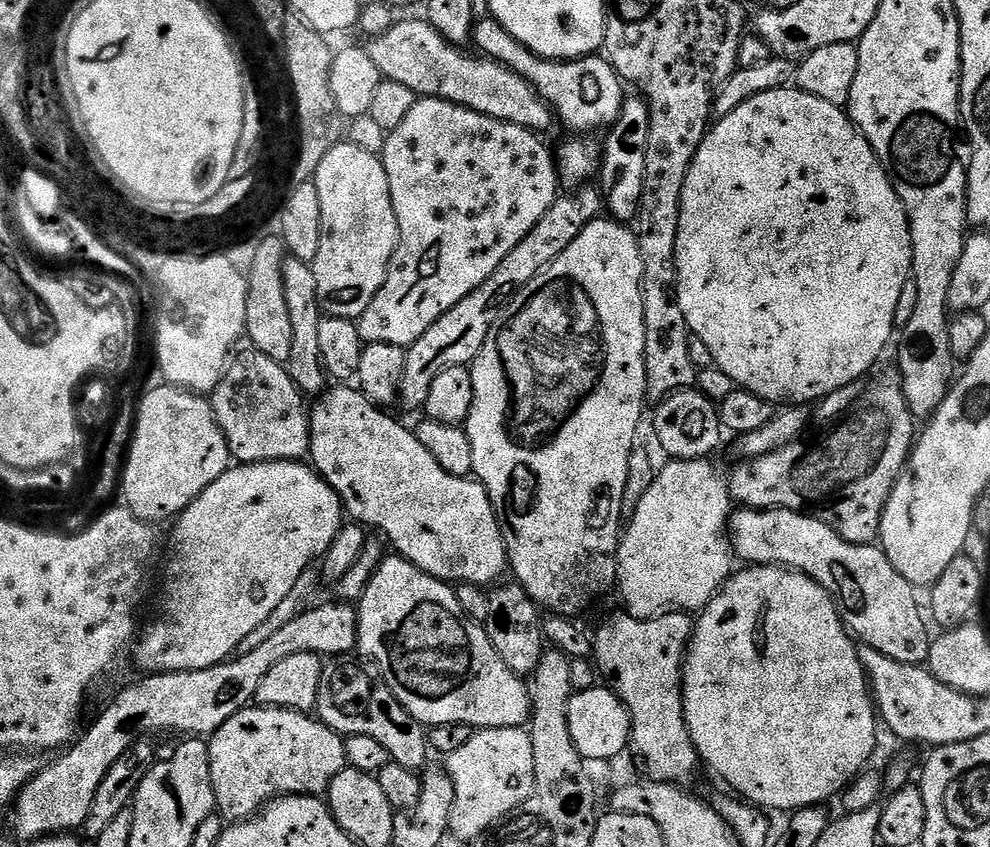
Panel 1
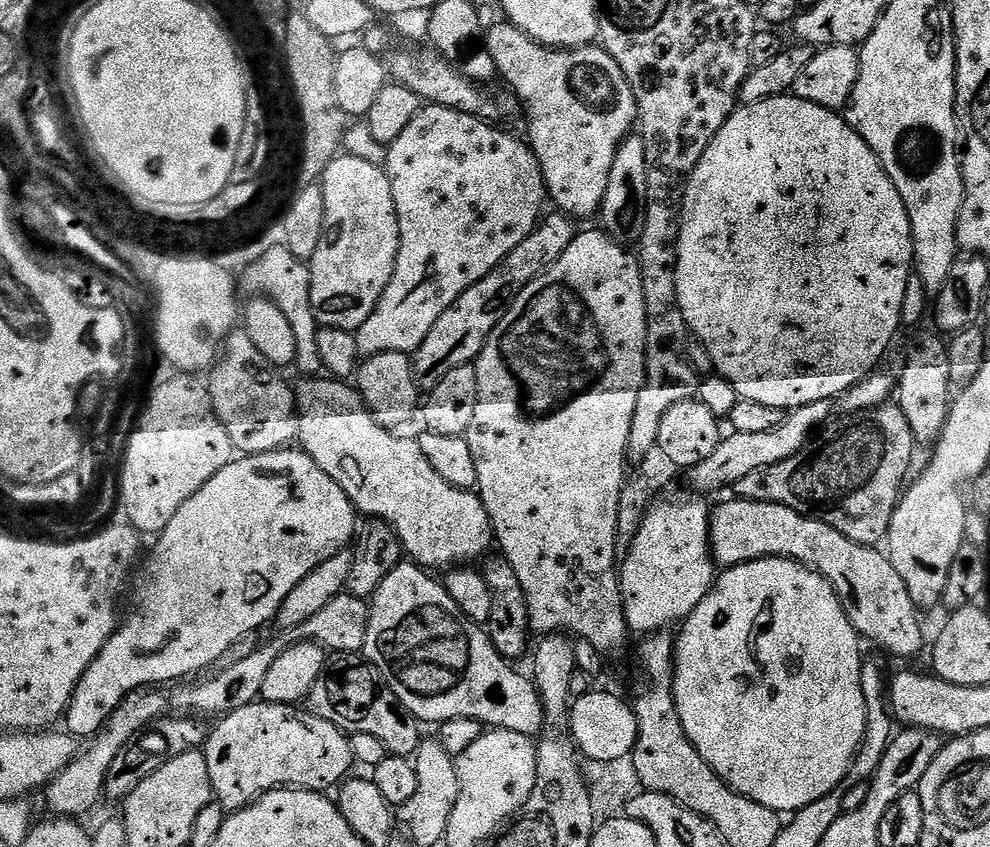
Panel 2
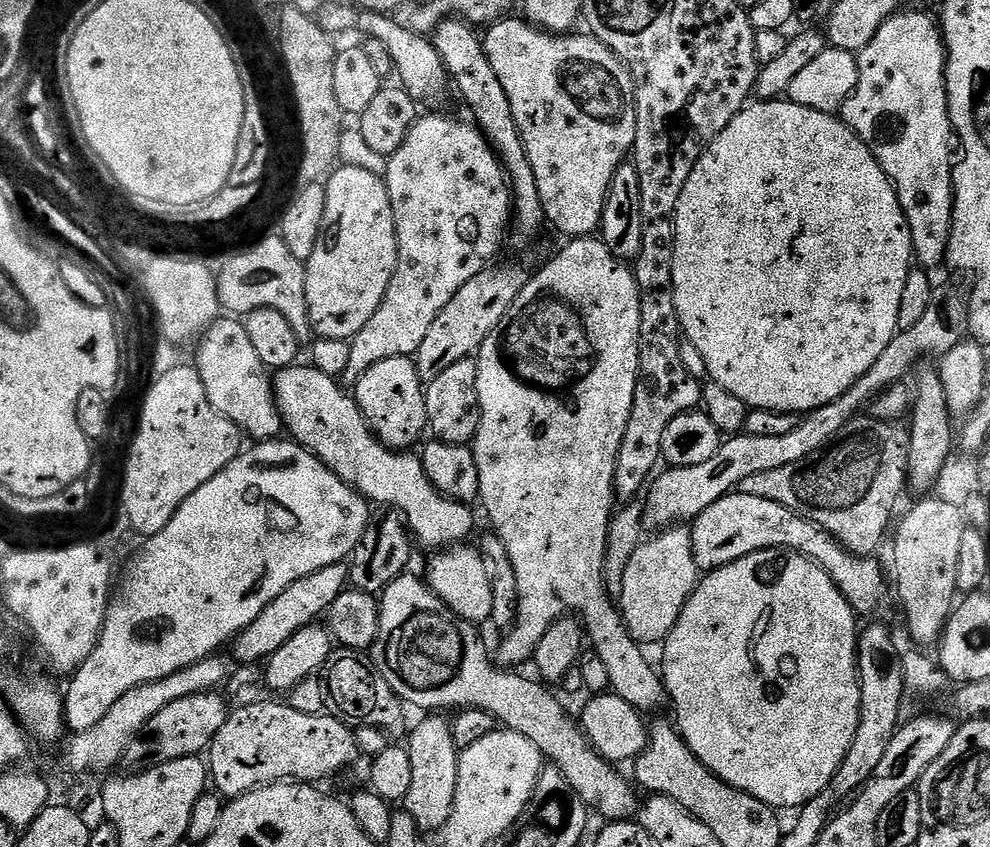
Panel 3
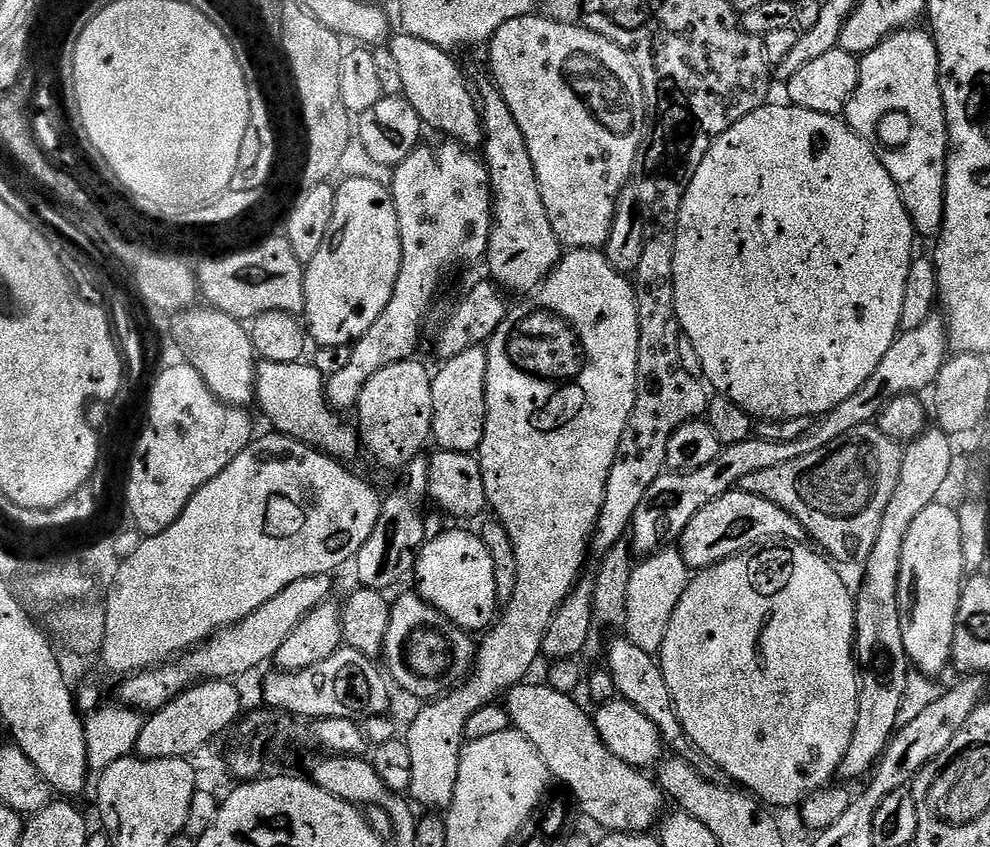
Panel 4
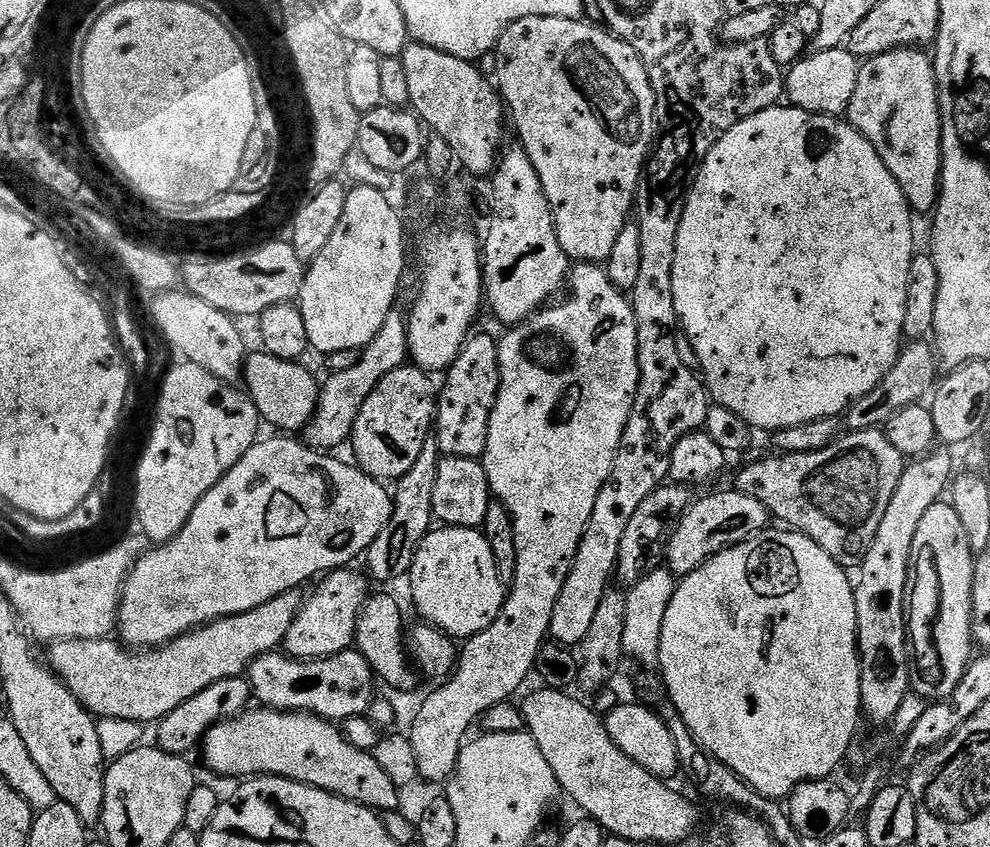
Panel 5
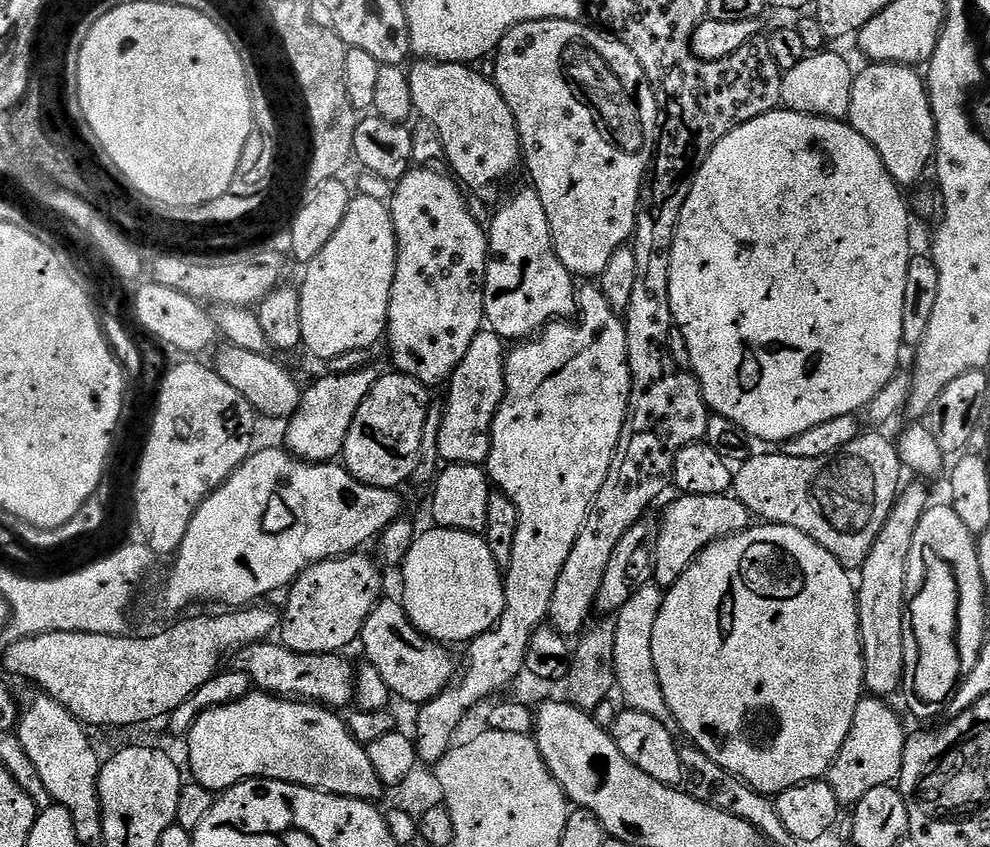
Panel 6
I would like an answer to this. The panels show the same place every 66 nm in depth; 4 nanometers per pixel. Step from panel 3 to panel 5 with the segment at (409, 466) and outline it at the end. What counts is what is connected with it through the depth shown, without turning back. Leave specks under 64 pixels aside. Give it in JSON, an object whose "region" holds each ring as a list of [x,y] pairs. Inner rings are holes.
{"region":[[[256,350],[256,353],[247,357],[246,363],[242,368],[243,387],[247,395],[254,402],[254,406],[260,412],[260,419],[265,425],[273,424],[276,430],[284,434],[296,434],[307,428],[312,416],[316,412],[316,398],[318,395],[318,380],[315,380],[306,369],[303,363],[295,360],[283,360],[274,358],[270,353],[263,350]]]}

